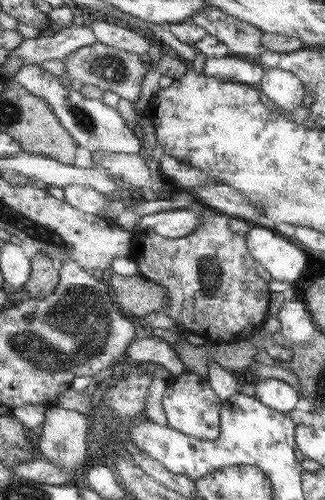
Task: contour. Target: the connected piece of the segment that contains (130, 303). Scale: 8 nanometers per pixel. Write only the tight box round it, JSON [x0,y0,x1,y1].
[105,271,167,317]

